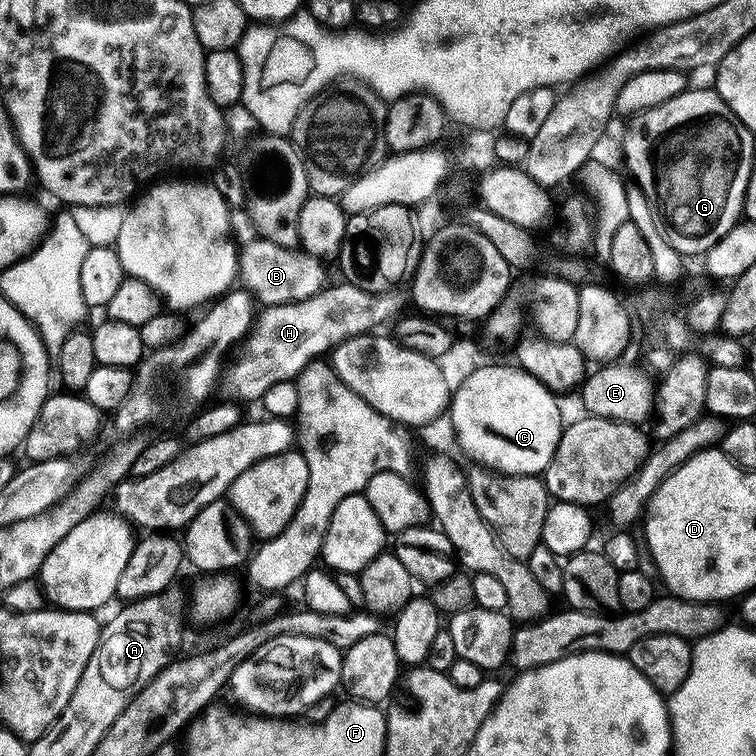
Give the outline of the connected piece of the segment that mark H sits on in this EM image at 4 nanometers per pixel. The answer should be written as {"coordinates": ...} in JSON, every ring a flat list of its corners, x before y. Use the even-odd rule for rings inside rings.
{"coordinates":[[340,282,338,286,321,289,309,299,265,307,238,346,242,347,230,368,228,384,238,396,236,398,259,401,270,386,295,379,308,363,321,357,318,355,331,351,351,335,363,335,375,329,372,327,378,325,384,316,376,308,376,300,373,293]]}

